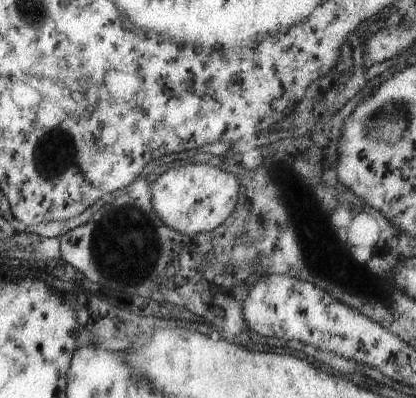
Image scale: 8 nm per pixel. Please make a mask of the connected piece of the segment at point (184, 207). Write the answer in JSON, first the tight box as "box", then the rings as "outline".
{"box":[152,165,238,235],"outline":[[[184,165],[178,169],[164,171],[152,185],[152,209],[162,223],[184,235],[206,233],[218,227],[234,209],[238,193],[238,179],[218,167],[210,165]]]}

